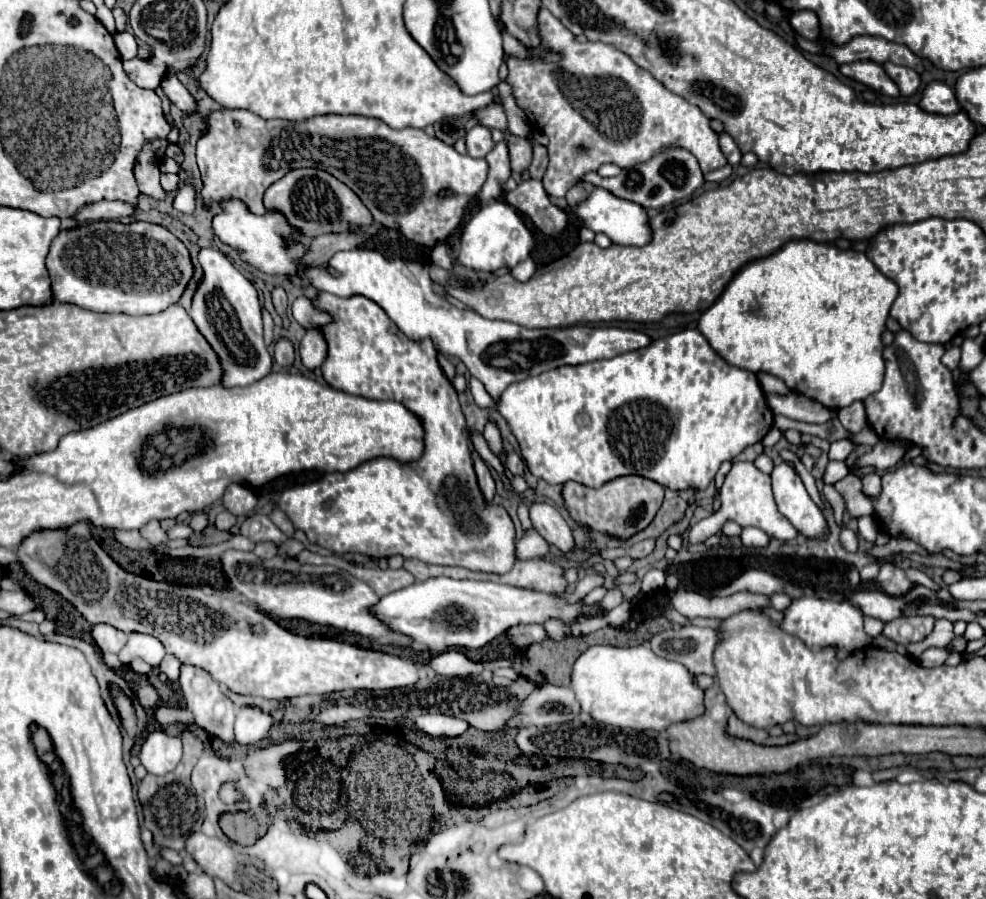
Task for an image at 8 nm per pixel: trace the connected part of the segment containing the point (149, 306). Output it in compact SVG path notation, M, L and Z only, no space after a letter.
M101 220L93 224L81 224L73 230L63 230L53 240L47 268L53 280L53 296L57 302L77 304L93 312L125 312L125 314L159 314L173 306L185 292L185 286L195 274L187 246L173 236L167 228L149 222L111 222Z

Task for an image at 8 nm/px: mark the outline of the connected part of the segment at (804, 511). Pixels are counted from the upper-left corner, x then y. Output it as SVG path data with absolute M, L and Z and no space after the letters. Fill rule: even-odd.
M779 464L771 472L773 494L777 496L779 512L807 538L827 538L829 526L821 508L807 494L799 474L789 464Z

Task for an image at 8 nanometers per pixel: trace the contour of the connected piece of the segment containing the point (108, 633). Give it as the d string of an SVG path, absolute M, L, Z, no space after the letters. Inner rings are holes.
M95 624L93 630L91 630L91 634L93 634L95 644L101 648L101 652L106 652L102 653L102 655L115 654L118 658L117 652L119 652L119 650L123 648L123 644L127 642L127 634L121 632L121 630L117 630L117 628L113 628L111 624Z

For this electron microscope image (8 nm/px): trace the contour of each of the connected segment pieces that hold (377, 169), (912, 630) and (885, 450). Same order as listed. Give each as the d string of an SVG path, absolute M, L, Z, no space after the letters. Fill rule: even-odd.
M217 110L217 112L213 112L209 116L209 132L207 132L207 136L199 138L199 142L197 142L197 164L199 164L199 170L201 170L201 182L203 182L201 200L203 200L203 208L205 210L209 210L211 204L223 202L223 198L239 198L253 214L265 214L263 194L265 194L265 190L273 182L277 182L279 178L283 178L287 172L295 170L295 168L321 168L321 170L333 174L335 178L339 178L341 182L345 182L363 200L363 204L373 214L375 222L379 222L379 224L383 224L387 228L393 228L393 230L401 230L411 242L427 246L427 248L433 248L435 244L445 242L459 228L461 218L465 214L465 208L469 206L469 202L473 198L477 198L477 194L483 188L483 182L487 180L487 174L489 174L489 166L487 166L487 162L483 158L471 158L469 154L459 154L453 146L441 142L437 136L427 136L425 130L421 130L421 128L395 130L395 128L387 126L385 122L381 122L377 118L367 118L367 116L335 116L335 114L313 116L313 118L305 118L305 120L297 120L297 122L291 122L291 120L265 120L265 118L259 118L257 114L253 114L249 110ZM441 190L447 190L449 194L447 196L439 196Z
M911 616L911 618L895 618L895 622L887 622L883 628L883 636L893 640L895 644L911 644L921 642L933 630L935 618L931 616Z
M881 440L873 446L871 452L863 454L857 460L857 464L859 466L873 466L873 468L877 466L877 470L889 470L901 462L905 448L907 448L907 444L903 444L903 442L883 442Z

